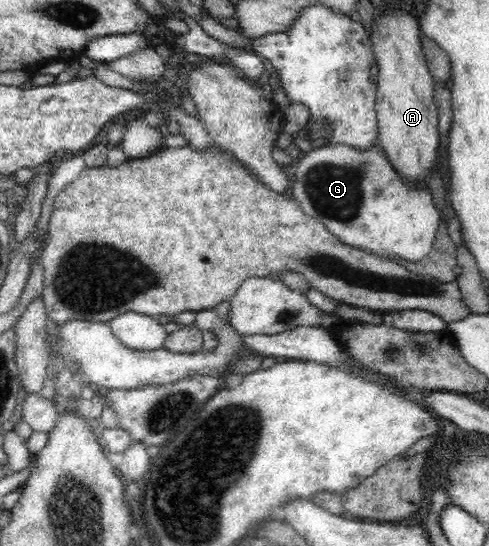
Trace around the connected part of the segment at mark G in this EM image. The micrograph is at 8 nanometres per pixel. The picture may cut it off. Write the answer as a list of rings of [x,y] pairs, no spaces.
[[[379,143],[371,149],[362,150],[352,149],[352,146],[332,145],[321,146],[310,152],[302,151],[297,166],[292,197],[300,203],[305,215],[322,223],[346,245],[400,265],[419,263],[430,252],[442,223],[438,210],[432,204],[432,194],[428,186],[408,190],[401,183],[400,175],[392,169],[392,164],[388,162]]]

